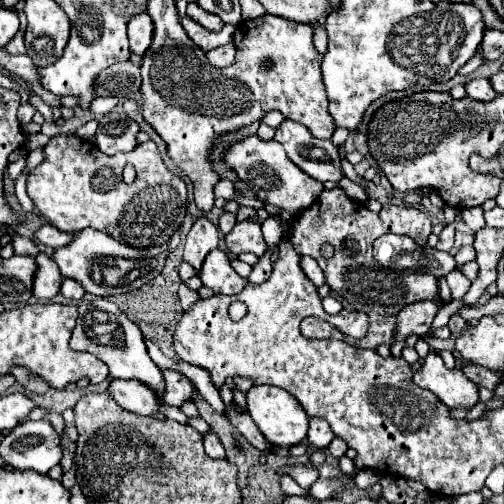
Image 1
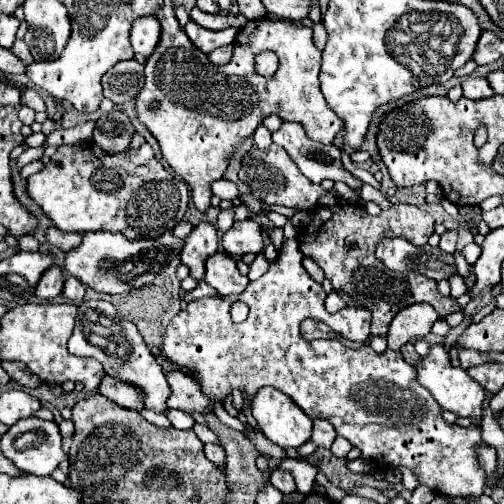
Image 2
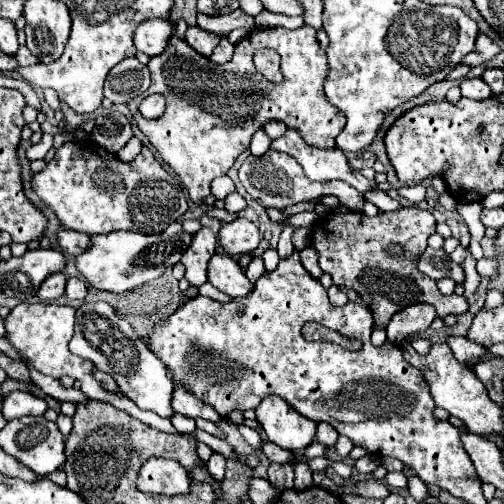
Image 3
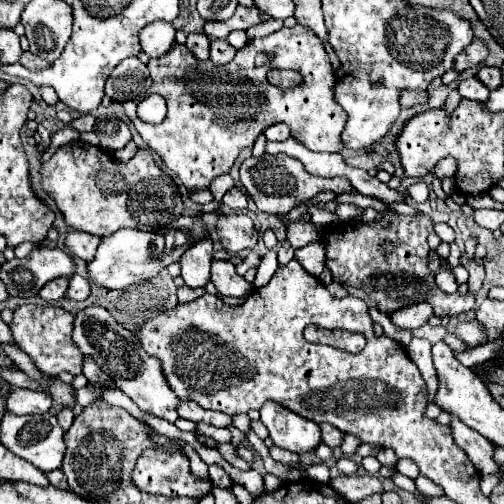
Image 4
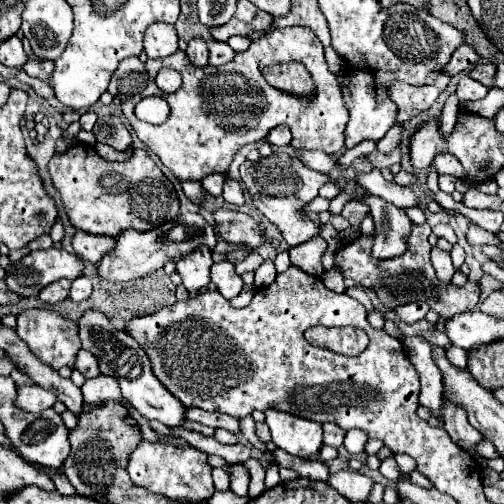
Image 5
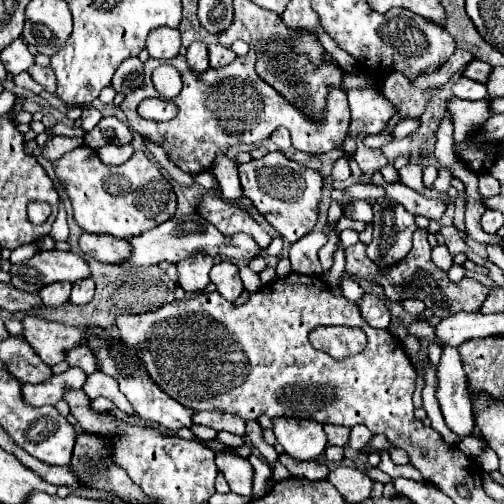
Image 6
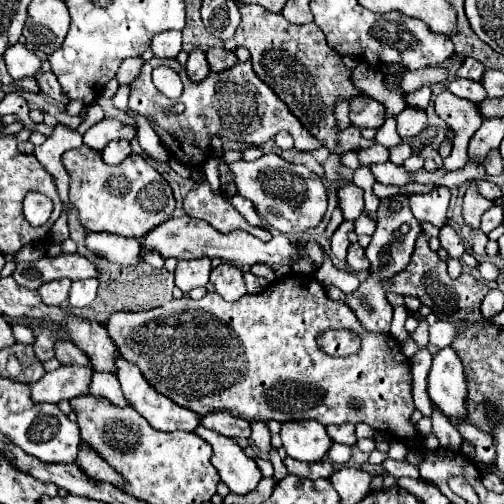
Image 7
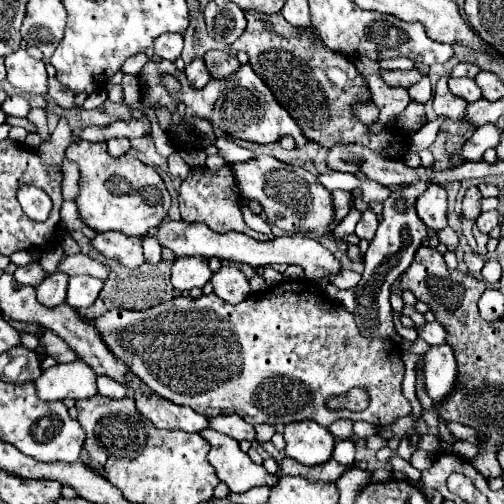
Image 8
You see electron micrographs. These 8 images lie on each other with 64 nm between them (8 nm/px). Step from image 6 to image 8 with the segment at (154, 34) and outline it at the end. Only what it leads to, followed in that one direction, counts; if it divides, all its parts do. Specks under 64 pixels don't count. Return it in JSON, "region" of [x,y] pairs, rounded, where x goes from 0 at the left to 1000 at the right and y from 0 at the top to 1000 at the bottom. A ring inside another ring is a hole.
{"region":[[[325,67],[310,79],[306,87],[306,99],[317,115],[325,119],[337,119],[337,123],[349,123],[357,115],[357,103],[361,103],[361,91],[365,91],[365,79],[357,67]]]}

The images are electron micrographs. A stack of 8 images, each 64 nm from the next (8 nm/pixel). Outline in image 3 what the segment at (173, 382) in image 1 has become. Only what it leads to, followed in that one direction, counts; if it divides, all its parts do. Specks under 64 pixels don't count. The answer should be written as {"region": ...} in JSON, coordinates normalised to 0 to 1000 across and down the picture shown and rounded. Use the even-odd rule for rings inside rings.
{"region":[[[345,770],[345,790],[341,790],[341,810],[349,821],[373,825],[373,829],[405,829],[417,837],[440,837],[444,829],[425,813],[413,810],[413,802],[397,802],[397,794],[389,794],[389,786],[381,786],[377,778],[365,778],[365,770]]]}

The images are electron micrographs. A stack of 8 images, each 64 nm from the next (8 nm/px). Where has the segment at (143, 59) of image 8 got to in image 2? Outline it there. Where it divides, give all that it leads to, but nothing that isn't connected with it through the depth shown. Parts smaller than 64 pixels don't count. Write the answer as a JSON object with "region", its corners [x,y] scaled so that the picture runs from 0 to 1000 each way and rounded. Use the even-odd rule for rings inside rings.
{"region":[[[266,115],[234,123],[206,147],[202,171],[206,194],[222,198],[226,206],[266,198],[274,183],[286,175],[286,131],[274,127]]]}

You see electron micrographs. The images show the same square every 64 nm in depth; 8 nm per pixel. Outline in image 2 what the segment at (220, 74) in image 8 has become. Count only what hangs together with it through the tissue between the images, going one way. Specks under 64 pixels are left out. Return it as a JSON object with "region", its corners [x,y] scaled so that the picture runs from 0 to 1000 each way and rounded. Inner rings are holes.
{"region":[[[448,87],[448,91],[440,91],[440,95],[429,95],[421,107],[413,107],[413,115],[417,115],[421,127],[440,131],[440,127],[452,127],[452,123],[456,123],[460,99],[464,99],[464,91],[460,91],[460,87]]]}

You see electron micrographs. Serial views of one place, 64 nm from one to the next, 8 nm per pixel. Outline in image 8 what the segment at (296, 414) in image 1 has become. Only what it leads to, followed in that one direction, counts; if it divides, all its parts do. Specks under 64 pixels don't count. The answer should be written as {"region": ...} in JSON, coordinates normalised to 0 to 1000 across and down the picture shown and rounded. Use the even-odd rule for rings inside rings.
{"region":[[[599,833],[571,841],[563,853],[567,905],[591,913],[607,925],[643,921],[659,909],[667,869],[651,849],[627,841],[623,833]]]}

